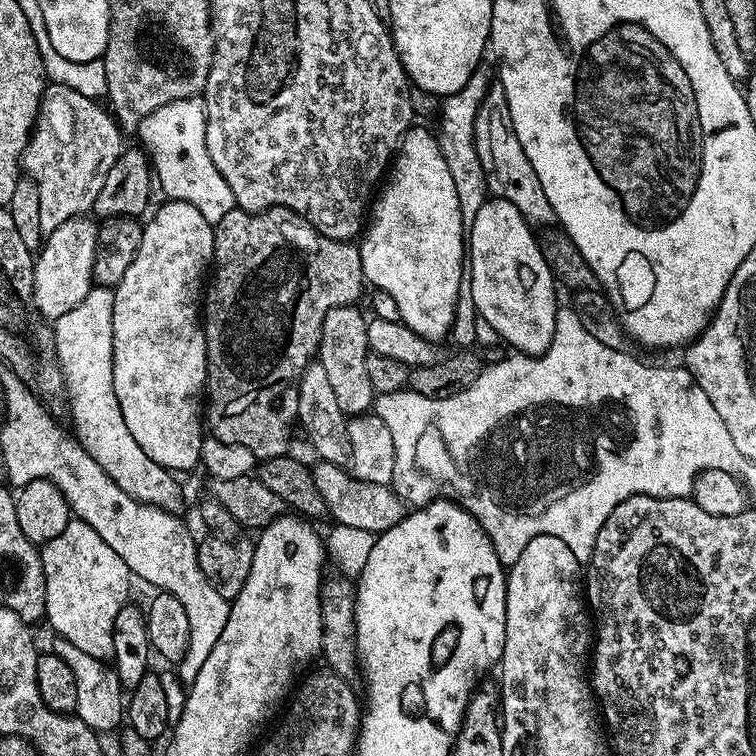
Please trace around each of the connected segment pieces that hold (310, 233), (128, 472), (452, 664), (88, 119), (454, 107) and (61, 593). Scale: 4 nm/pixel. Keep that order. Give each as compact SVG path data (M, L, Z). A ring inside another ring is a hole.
M233 207L230 210L230 214L226 214L226 218L222 218L222 222L215 224L215 240L213 242L213 250L215 252L214 257L214 270L216 273L212 276L212 281L207 281L206 291L202 296L202 327L206 338L206 350L208 351L208 383L206 385L206 428L211 435L215 436L217 440L222 442L230 442L231 444L237 444L238 446L246 446L246 450L250 450L250 454L254 454L257 461L269 460L270 458L278 458L285 455L289 451L288 443L292 440L292 424L294 428L294 421L297 419L296 411L298 410L298 398L296 397L296 389L298 387L298 381L300 379L301 372L313 363L314 357L317 355L320 346L320 331L322 330L322 318L326 318L326 314L331 308L337 308L343 304L355 305L356 299L360 296L360 291L366 288L366 281L364 278L364 271L362 270L362 258L360 257L360 249L355 243L347 240L331 240L326 238L322 233L316 229L316 227L304 217L292 212L289 208L268 208L265 212L244 212L241 208Z
M93 286L88 289L86 298L74 306L74 310L66 310L62 318L58 318L51 325L54 346L56 347L56 357L60 363L60 373L64 379L64 391L66 393L66 405L72 411L72 428L74 438L106 470L110 478L130 498L140 501L141 504L152 504L155 508L161 508L166 512L179 513L180 507L184 504L184 492L180 489L180 484L171 471L163 468L149 458L138 442L134 440L130 430L126 430L126 418L122 418L122 410L118 406L118 398L114 394L114 370L112 369L112 355L114 354L114 298L113 289Z
M441 498L409 511L404 519L390 526L390 530L377 535L370 556L364 563L364 568L355 581L355 585L356 654L362 676L364 672L364 688L368 691L368 704L366 700L366 707L360 717L360 731L356 738L355 748L364 748L364 752L368 752L368 748L384 748L384 716L388 716L388 720L396 716L396 732L388 732L388 736L396 736L396 748L400 748L400 724L404 724L404 716L410 715L414 724L436 724L436 718L430 716L430 703L436 704L436 700L440 700L440 704L444 704L445 698L461 695L460 680L466 673L479 677L491 664L492 667L499 665L500 655L506 642L506 586L508 585L506 568L500 563L498 554L480 523L465 508ZM412 704L420 704L414 714L412 714Z
M49 83L40 97L42 115L24 148L22 168L38 186L39 221L44 234L58 230L62 222L91 213L110 166L120 156L122 129L95 100L61 84Z
M477 70L454 94L443 97L438 108L440 116L440 128L438 127L438 139L442 158L446 158L446 166L450 166L450 175L454 178L454 190L458 192L458 206L462 210L462 218L465 225L471 226L474 222L474 214L482 210L482 206L490 198L488 179L484 177L484 171L478 158L474 138L474 122L478 114L478 106L482 106L482 98L488 93L490 81L484 70Z
M74 518L74 542L68 542L68 536L65 532L58 534L49 544L40 548L40 557L42 558L42 570L44 571L44 581L46 582L46 606L44 615L47 623L52 623L52 628L58 635L64 639L65 645L73 644L82 650L82 654L90 658L108 662L112 660L114 654L114 618L118 618L118 610L122 610L128 596L128 580L130 573L125 568L122 558L86 526L86 522Z

